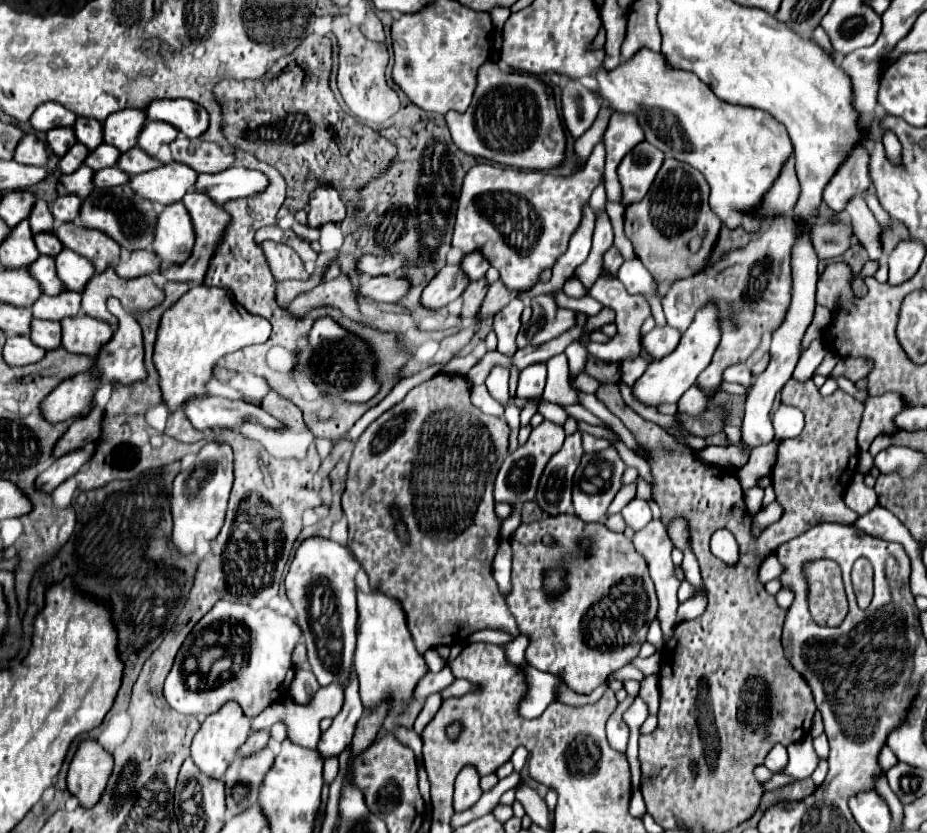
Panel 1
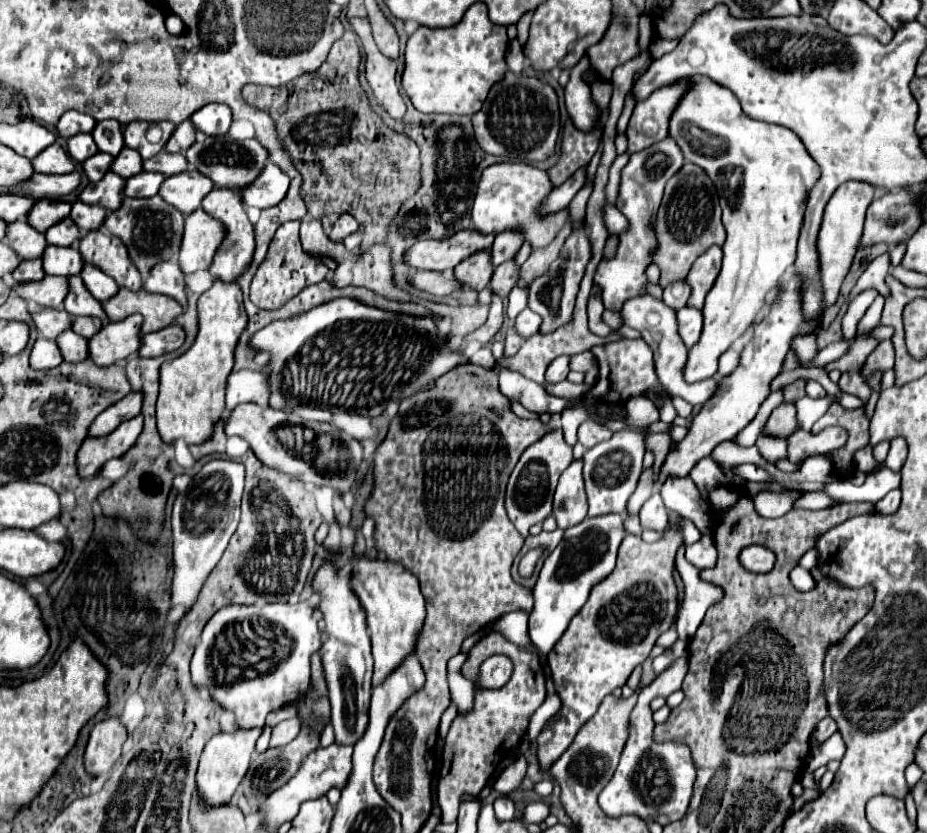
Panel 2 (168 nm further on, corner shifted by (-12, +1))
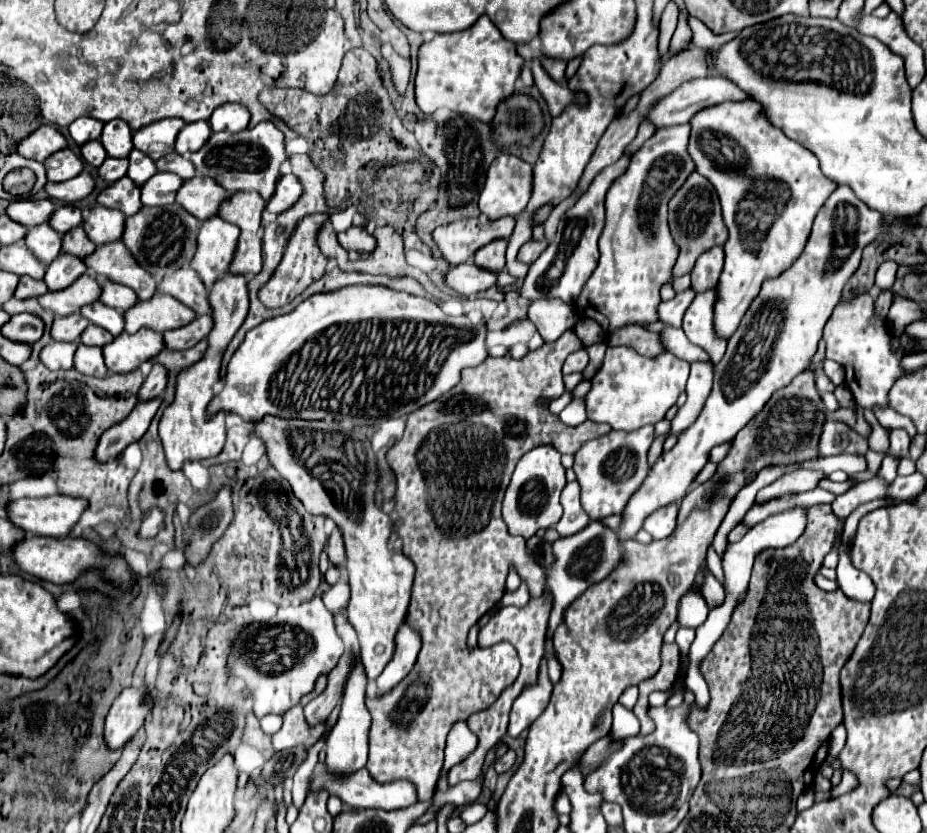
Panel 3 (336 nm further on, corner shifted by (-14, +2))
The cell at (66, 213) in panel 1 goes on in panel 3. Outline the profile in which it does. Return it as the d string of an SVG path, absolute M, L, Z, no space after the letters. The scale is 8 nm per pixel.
M93 205L89 215L83 219L81 227L85 229L87 237L95 245L103 245L107 241L117 241L123 235L123 221L125 215L117 209L107 209L101 205Z

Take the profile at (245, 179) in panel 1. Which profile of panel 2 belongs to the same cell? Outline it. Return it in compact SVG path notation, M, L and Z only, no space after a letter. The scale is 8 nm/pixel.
M267 164L261 176L241 190L243 204L245 206L255 206L255 208L273 208L277 206L289 190L289 176L275 164Z

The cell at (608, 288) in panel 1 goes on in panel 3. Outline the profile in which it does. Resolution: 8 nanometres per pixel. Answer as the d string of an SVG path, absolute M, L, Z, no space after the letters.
M607 347L603 365L593 377L593 387L585 395L587 419L623 431L633 431L649 423L655 425L685 391L687 375L689 363L669 351L657 357L643 357L631 347Z

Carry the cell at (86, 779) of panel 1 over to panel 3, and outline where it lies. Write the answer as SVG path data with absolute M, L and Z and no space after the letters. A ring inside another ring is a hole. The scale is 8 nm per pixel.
M129 687L115 699L113 707L105 717L105 731L103 731L105 745L111 751L121 749L129 741L129 737L137 733L137 729L149 715L149 701L151 697L145 687L139 689ZM143 697L147 697L147 705L143 705Z

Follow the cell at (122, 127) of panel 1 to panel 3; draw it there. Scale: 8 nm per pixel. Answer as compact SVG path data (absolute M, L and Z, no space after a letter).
M179 119L155 121L133 133L133 145L135 145L135 149L143 151L153 161L157 161L159 157L165 157L173 151L175 137L183 125L185 125L185 121L179 121Z

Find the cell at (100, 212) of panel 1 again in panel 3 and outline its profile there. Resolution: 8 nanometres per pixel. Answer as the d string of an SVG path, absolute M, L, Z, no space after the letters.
M177 203L163 205L163 207L141 207L135 215L125 219L123 243L137 259L137 263L149 271L157 281L161 281L167 273L173 273L179 267L189 267L191 253L195 253L195 233L199 233L201 221L179 207Z

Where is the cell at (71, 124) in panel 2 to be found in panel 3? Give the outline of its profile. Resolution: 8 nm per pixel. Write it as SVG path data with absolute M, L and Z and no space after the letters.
M79 117L69 125L69 133L77 145L83 145L85 141L99 139L99 133L103 129L103 121L93 117Z

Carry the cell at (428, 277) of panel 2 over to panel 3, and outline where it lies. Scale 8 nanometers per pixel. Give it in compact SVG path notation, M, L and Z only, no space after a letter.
M463 263L463 265L457 265L457 267L449 267L443 275L445 283L463 297L471 297L471 295L495 285L495 277L497 275L493 275L491 271L479 269L473 263Z

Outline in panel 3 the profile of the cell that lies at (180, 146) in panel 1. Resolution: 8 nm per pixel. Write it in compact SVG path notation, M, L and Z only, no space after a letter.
M261 121L253 129L239 133L213 133L203 149L191 153L191 163L199 175L215 179L227 191L257 191L265 201L271 199L275 191L275 181L279 179L281 163L287 159L283 133L275 129L271 121Z

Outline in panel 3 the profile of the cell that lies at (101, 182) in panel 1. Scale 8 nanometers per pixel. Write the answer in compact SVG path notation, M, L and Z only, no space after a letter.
M155 173L145 185L141 185L143 205L167 205L175 201L175 193L183 179L175 173Z

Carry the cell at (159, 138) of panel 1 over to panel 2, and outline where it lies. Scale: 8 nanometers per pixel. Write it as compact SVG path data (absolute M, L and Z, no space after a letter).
M189 120L181 122L181 124L175 128L173 136L169 138L165 150L167 150L167 152L185 152L185 150L195 142L195 134L197 134L197 128L195 128Z

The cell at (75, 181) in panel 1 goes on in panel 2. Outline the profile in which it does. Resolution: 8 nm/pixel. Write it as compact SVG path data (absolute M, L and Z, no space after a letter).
M107 172L103 176L103 180L99 180L95 184L91 182L81 192L81 200L87 204L99 204L109 210L117 210L117 206L121 206L121 198L125 198L123 188L125 188L125 180L121 176L117 176L115 172Z

